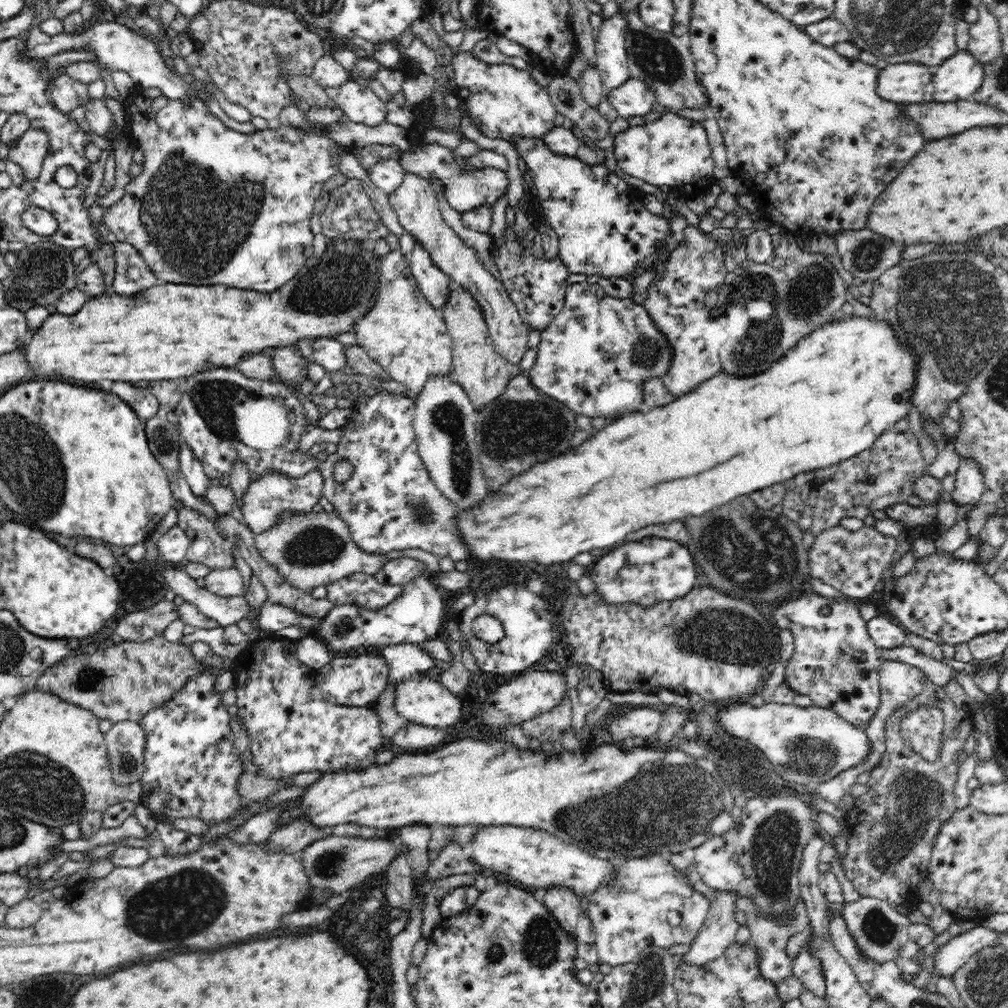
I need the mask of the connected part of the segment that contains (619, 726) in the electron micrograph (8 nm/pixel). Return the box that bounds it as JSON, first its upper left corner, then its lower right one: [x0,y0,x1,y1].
[610,706,664,738]

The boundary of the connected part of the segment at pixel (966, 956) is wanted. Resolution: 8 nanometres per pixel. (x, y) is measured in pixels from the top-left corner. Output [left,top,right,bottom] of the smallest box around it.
[934,923,1006,977]

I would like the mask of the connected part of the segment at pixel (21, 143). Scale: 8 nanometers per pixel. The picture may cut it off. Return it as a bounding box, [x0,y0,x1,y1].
[3,127,47,179]

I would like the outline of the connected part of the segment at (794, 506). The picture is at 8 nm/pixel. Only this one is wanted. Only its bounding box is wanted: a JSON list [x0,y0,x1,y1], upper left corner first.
[782,429,927,536]

